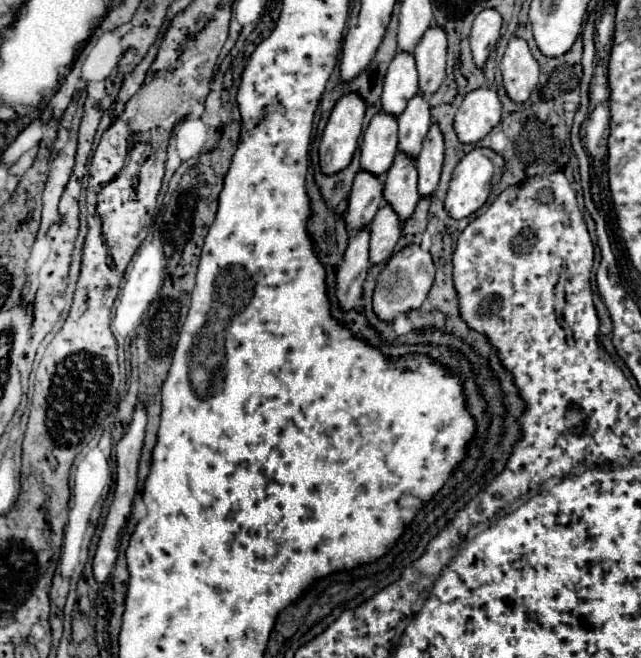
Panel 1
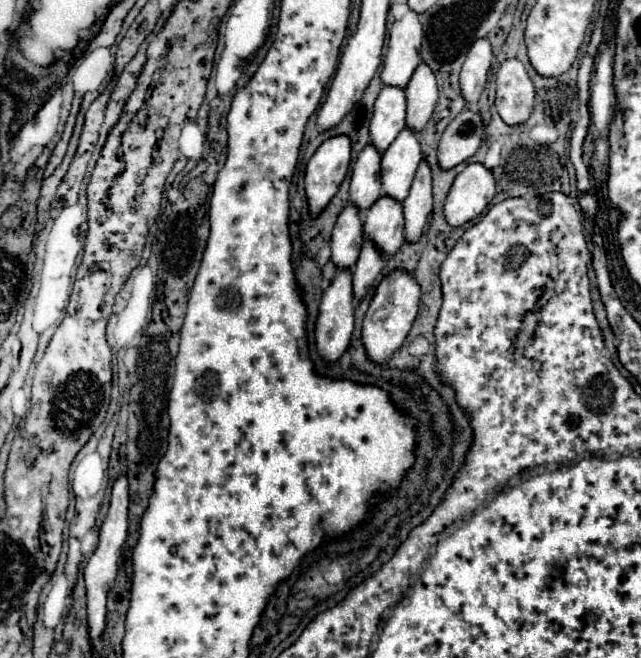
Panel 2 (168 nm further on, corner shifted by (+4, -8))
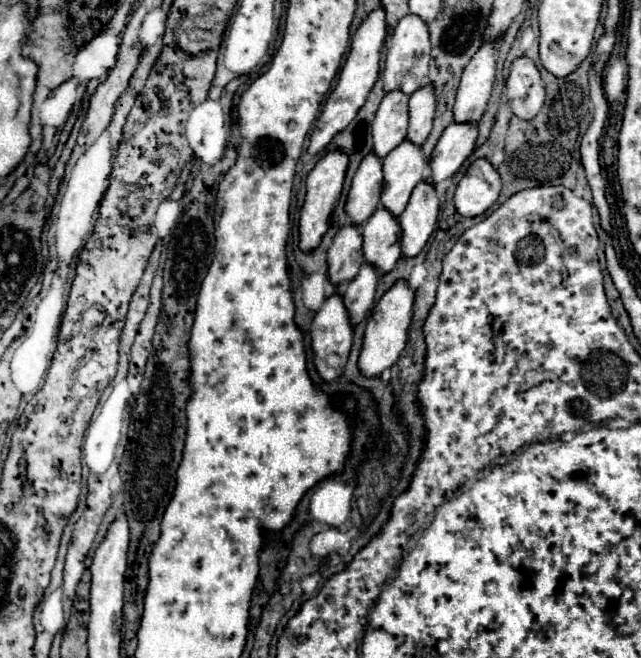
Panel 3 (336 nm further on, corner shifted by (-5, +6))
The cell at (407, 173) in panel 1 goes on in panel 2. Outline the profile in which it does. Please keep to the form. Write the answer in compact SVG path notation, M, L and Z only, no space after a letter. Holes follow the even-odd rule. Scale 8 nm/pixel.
M389 195L379 197L363 215L365 237L371 239L385 255L395 255L403 245L403 203Z

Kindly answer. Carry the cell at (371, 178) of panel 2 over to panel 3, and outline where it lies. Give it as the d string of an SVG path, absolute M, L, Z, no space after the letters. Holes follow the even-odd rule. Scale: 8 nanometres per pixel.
M370 153L358 167L346 199L346 215L352 225L362 225L376 209L382 193L382 161Z

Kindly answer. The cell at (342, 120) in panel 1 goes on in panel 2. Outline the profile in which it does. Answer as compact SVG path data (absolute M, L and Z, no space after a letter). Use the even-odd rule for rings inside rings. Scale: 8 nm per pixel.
M347 135L329 137L327 141L323 141L317 147L317 151L313 153L313 157L309 159L307 169L305 169L305 191L307 191L309 209L311 209L313 217L319 215L323 211L323 207L329 203L329 199L337 193L341 181L347 175L349 161L351 161L351 143L347 143Z

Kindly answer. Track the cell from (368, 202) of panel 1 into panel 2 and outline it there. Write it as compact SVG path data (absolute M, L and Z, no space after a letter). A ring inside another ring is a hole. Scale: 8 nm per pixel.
M349 203L333 229L331 237L331 259L337 267L353 267L357 263L361 245L363 245L363 219L359 215L359 207Z

